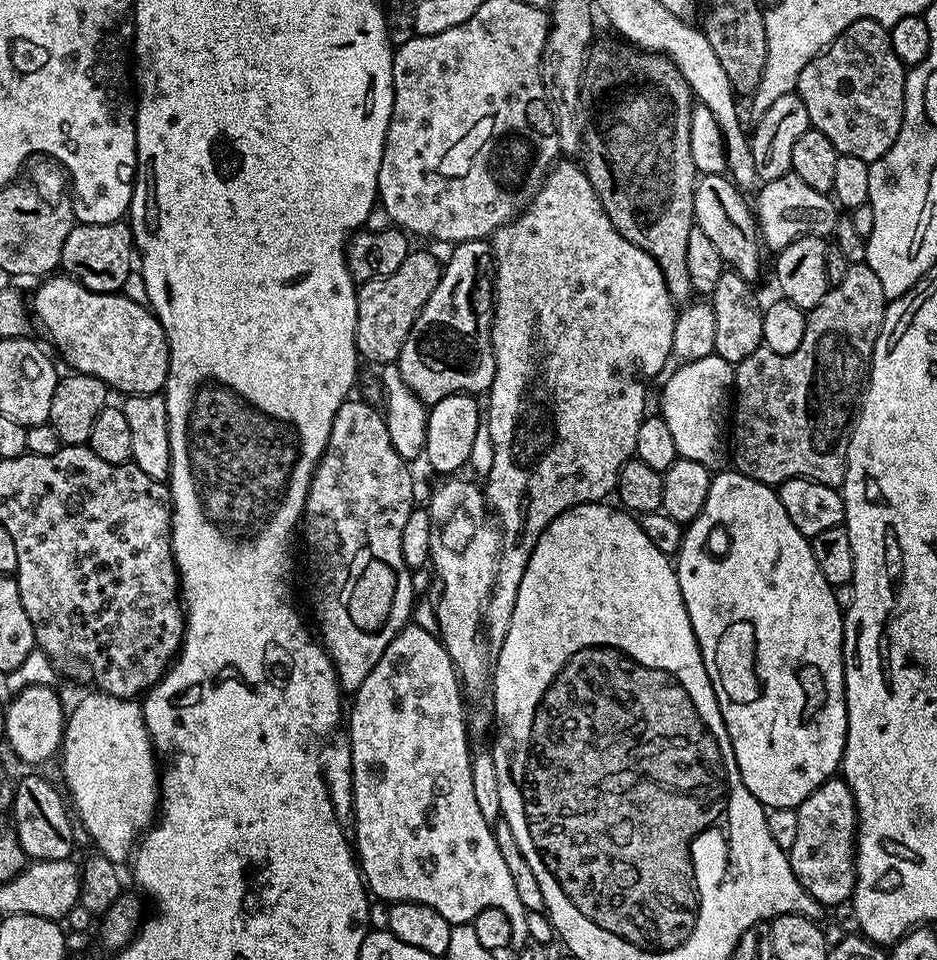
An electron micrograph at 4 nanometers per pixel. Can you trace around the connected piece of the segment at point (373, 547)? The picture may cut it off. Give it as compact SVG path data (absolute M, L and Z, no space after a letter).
M349 398L345 400L344 405L334 414L334 426L330 430L330 438L328 439L328 445L326 450L322 454L322 458L318 462L316 467L316 473L312 476L312 485L308 491L308 497L306 498L306 506L304 507L304 515L302 517L302 533L304 532L304 548L308 551L308 576L312 579L312 612L316 615L316 624L320 627L318 631L319 639L322 641L324 649L328 651L328 657L332 660L332 665L336 668L336 675L340 677L340 687L345 693L355 693L357 688L362 686L362 682L366 682L366 674L370 674L370 670L374 670L374 666L378 666L379 659L382 658L382 654L385 653L386 648L390 646L390 642L393 642L395 636L399 634L409 623L410 617L414 612L414 599L412 600L412 576L414 576L413 569L406 566L406 558L402 558L402 530L406 526L406 518L410 518L414 507L414 501L412 501L412 472L409 465L398 454L398 450L394 450L394 442L390 442L390 430L386 426L381 409L373 406L371 403L365 402L363 399Z

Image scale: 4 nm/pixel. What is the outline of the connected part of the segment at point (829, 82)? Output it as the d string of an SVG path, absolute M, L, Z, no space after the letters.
M859 20L808 63L798 78L795 93L806 102L809 125L826 134L841 156L854 154L854 158L871 162L882 158L898 138L904 117L905 75L906 65L894 54L891 31L877 20Z

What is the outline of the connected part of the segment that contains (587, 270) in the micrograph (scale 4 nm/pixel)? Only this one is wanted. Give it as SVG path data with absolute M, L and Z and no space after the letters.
M564 162L549 171L544 184L536 191L532 203L520 213L516 219L504 224L491 237L492 255L494 257L494 311L492 313L492 349L496 359L494 382L486 393L486 421L490 428L490 437L494 444L494 464L486 476L483 485L489 509L500 529L500 557L496 567L496 586L484 608L483 629L489 645L503 644L510 630L510 622L514 614L514 602L518 602L518 586L522 586L522 574L526 574L526 566L530 566L530 558L534 554L534 546L538 546L538 538L563 512L577 508L579 504L604 502L616 490L622 466L636 455L638 442L638 426L646 415L644 403L648 400L648 390L658 370L668 360L673 359L672 343L674 342L674 326L676 325L677 305L666 286L666 278L658 266L658 262L646 254L634 242L626 242L618 230L610 222L587 172L576 162Z

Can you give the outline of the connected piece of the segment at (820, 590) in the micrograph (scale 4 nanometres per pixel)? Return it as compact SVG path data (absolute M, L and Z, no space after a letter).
M720 470L713 475L710 494L706 494L706 506L702 506L698 518L685 527L680 552L674 558L674 567L686 614L700 647L706 674L714 686L746 790L750 790L750 794L754 794L765 809L799 808L813 790L822 786L822 782L837 775L848 737L848 703L844 697L844 613L840 611L838 602L834 602L834 585L822 578L822 570L818 570L818 562L814 562L809 537L801 534L798 526L790 522L790 514L786 514L786 506L782 506L779 491L771 484L763 484L735 470Z

